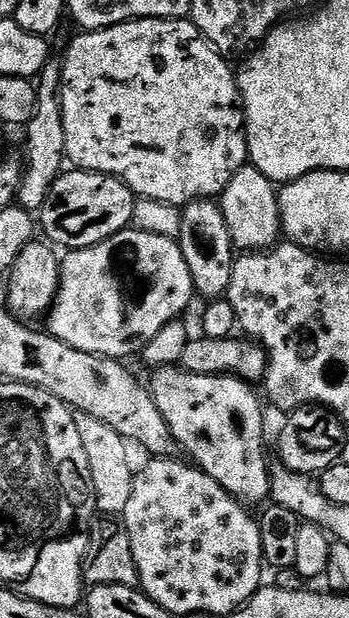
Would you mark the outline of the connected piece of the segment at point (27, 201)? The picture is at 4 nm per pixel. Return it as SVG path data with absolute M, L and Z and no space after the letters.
M49 62L37 77L39 102L37 114L25 125L27 132L27 160L23 180L19 183L17 204L35 214L47 202L55 179L64 171L67 147L65 146L65 122L63 121L63 69L58 63Z

